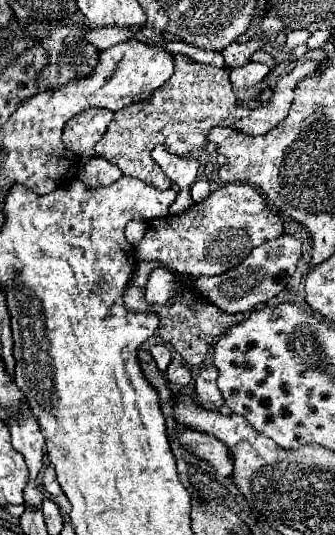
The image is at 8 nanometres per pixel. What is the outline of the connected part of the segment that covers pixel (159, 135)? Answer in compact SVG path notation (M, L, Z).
M176 55L174 61L176 67L172 77L158 87L148 101L116 111L102 141L96 145L96 155L118 165L122 175L136 177L160 191L168 189L172 181L150 157L156 145L168 145L168 151L176 155L190 155L190 151L202 149L212 127L236 127L236 123L250 113L250 108L236 105L230 69L202 65L184 55Z

